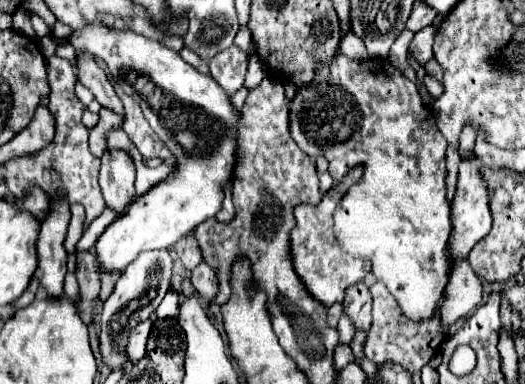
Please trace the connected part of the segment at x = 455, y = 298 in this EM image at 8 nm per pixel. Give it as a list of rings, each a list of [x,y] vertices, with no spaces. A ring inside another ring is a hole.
[[[468,260],[454,264],[450,282],[446,286],[446,302],[440,310],[442,326],[452,326],[460,318],[468,316],[482,300],[482,282],[472,272]]]

